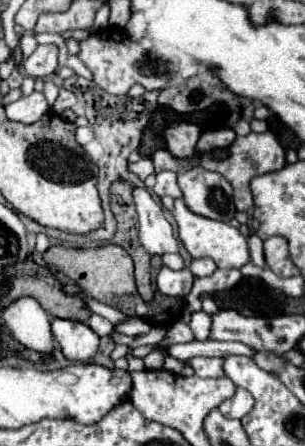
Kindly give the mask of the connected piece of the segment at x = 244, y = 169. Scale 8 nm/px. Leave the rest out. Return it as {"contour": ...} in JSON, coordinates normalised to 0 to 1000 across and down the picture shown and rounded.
{"contour":[[[869,294],[869,298],[816,298],[803,307],[777,307],[757,325],[751,325],[751,352],[718,361],[698,357],[692,348],[659,348],[652,365],[685,379],[685,383],[711,383],[725,388],[770,424],[770,464],[777,473],[816,473],[830,464],[830,437],[816,424],[816,410],[830,397],[862,392],[862,388],[889,388],[889,383],[915,383],[921,374],[934,374],[934,339],[915,321],[915,312],[902,307],[895,294]]]}

